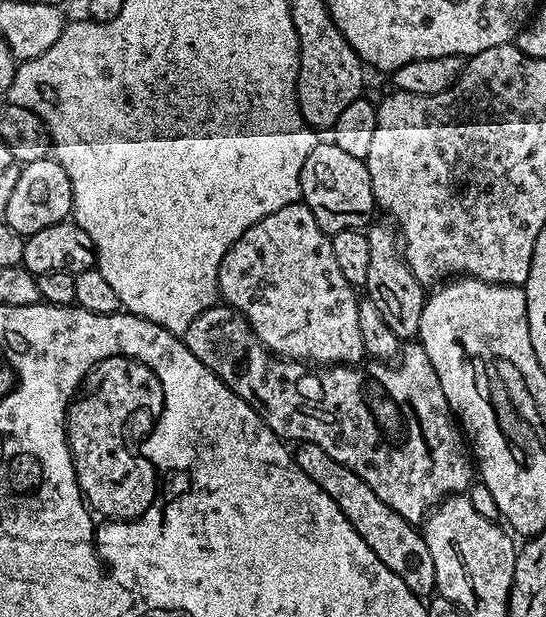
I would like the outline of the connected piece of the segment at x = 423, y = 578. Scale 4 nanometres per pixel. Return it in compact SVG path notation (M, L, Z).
M304 441L293 450L293 454L300 471L304 471L304 475L308 475L308 479L312 479L312 483L316 483L316 487L324 490L336 507L340 507L348 523L352 523L356 535L360 535L360 539L372 547L372 555L376 555L376 559L380 559L380 563L384 563L384 567L388 567L388 571L392 571L392 575L396 575L400 583L412 591L412 595L423 599L435 596L436 567L432 563L432 551L428 551L428 543L419 526L396 515L396 511L392 511L392 507L388 507L388 503L384 503L384 499L380 499L380 495L376 495L376 491L372 491L372 487L368 487L360 475L336 463L336 459L332 459L324 447Z

